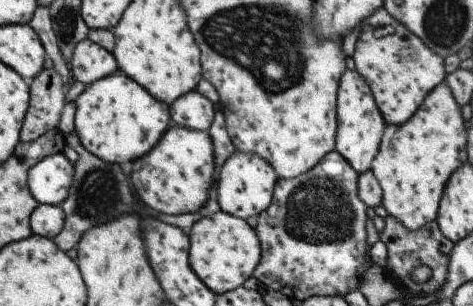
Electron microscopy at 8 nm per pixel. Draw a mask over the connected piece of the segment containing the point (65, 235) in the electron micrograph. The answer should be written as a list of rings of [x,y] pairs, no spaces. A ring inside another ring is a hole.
[[[73,132],[65,137],[65,141],[66,145],[78,154],[78,160],[73,163],[73,182],[69,194],[60,204],[64,212],[63,226],[58,235],[52,239],[56,247],[63,252],[75,247],[82,233],[86,229],[90,229],[94,223],[106,223],[108,219],[116,219],[120,213],[126,213],[132,207],[130,185],[128,185],[126,175],[122,173],[118,164],[103,162],[95,155],[88,153]]]

